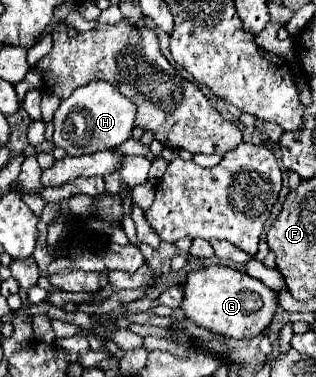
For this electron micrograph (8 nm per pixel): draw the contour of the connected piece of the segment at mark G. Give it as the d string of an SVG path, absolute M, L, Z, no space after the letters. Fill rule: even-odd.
M211 265L199 271L191 271L187 275L183 311L199 327L213 331L215 335L233 339L253 339L267 329L275 315L275 309L277 293L243 271L223 265Z

